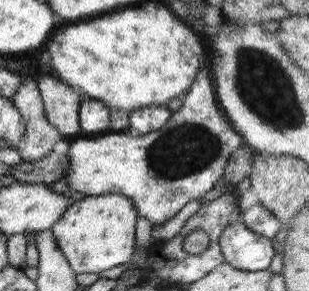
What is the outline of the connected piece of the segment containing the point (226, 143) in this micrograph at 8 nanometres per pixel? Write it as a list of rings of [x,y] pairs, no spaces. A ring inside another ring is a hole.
[[[208,63],[200,68],[195,82],[184,97],[183,106],[172,112],[166,125],[146,136],[131,133],[108,133],[94,139],[74,139],[67,152],[69,164],[65,171],[66,183],[71,192],[88,196],[122,194],[132,200],[138,215],[154,225],[172,219],[188,201],[199,199],[214,187],[224,176],[230,156],[242,145],[242,137],[234,131],[232,124],[221,109]]]

